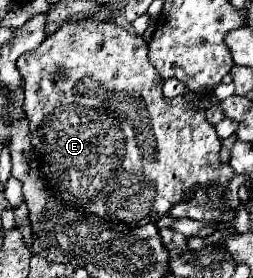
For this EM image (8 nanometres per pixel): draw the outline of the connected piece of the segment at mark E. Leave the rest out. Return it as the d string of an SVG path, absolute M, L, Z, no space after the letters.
M96 18L86 20L68 20L62 24L54 34L50 34L34 52L22 54L18 60L18 70L24 78L24 112L30 126L32 146L38 152L38 160L44 162L44 176L48 178L48 186L54 190L54 196L58 196L62 202L70 202L78 212L100 216L110 222L122 222L128 226L142 226L148 222L156 222L158 218L166 216L172 206L186 200L188 192L194 192L198 186L210 186L210 184L222 184L226 186L228 180L234 176L234 170L226 164L222 164L220 170L220 138L216 136L216 128L206 120L206 114L200 110L192 110L186 102L186 98L166 98L162 94L162 76L148 60L148 46L142 40L142 36L136 36L128 30L124 30L118 24L112 22L100 22Z

